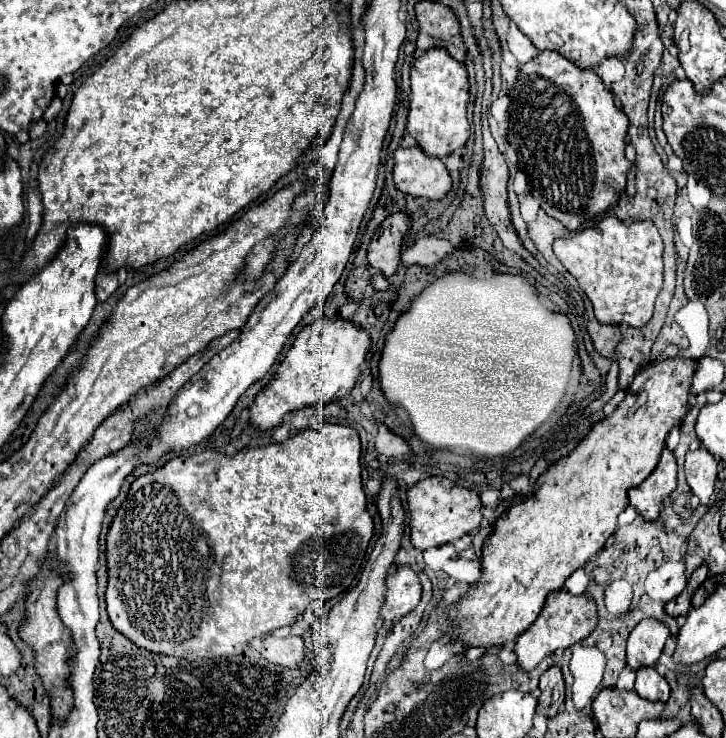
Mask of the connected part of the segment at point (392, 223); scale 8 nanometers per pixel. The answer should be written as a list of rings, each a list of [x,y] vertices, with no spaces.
[[[407,212],[387,216],[371,238],[367,250],[369,266],[379,268],[387,278],[393,276],[401,264],[401,246],[409,230],[411,230],[411,216]]]

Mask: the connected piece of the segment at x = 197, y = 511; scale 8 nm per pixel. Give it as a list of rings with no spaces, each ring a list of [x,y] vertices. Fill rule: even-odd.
[[[323,424],[317,430],[303,430],[285,442],[245,448],[235,454],[223,454],[219,450],[205,450],[193,456],[177,456],[159,466],[155,472],[137,476],[127,492],[127,500],[119,508],[113,526],[107,534],[107,572],[109,584],[105,592],[107,614],[113,626],[135,642],[139,648],[157,654],[177,654],[189,660],[237,656],[255,636],[263,636],[281,626],[291,626],[315,600],[331,600],[345,594],[365,560],[367,546],[373,538],[375,524],[367,510],[367,498],[361,484],[361,440],[355,428],[339,424]]]

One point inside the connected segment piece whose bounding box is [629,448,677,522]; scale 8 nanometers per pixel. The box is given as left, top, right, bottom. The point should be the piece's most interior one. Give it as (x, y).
(648, 498)

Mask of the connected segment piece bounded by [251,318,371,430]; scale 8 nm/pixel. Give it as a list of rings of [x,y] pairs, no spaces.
[[[321,318],[305,326],[279,364],[275,378],[257,394],[251,406],[253,426],[259,430],[269,430],[279,426],[287,412],[309,404],[327,404],[347,396],[359,380],[361,364],[365,362],[369,346],[371,338],[367,330],[351,320]]]

